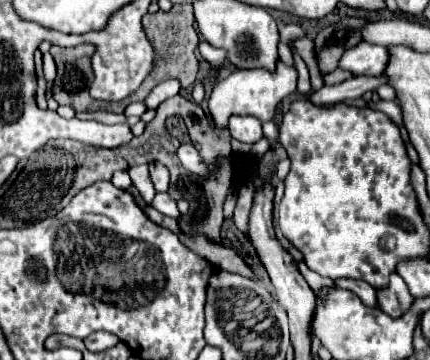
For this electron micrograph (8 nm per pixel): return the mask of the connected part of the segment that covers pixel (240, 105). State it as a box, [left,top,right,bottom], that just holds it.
[207,62,297,130]

